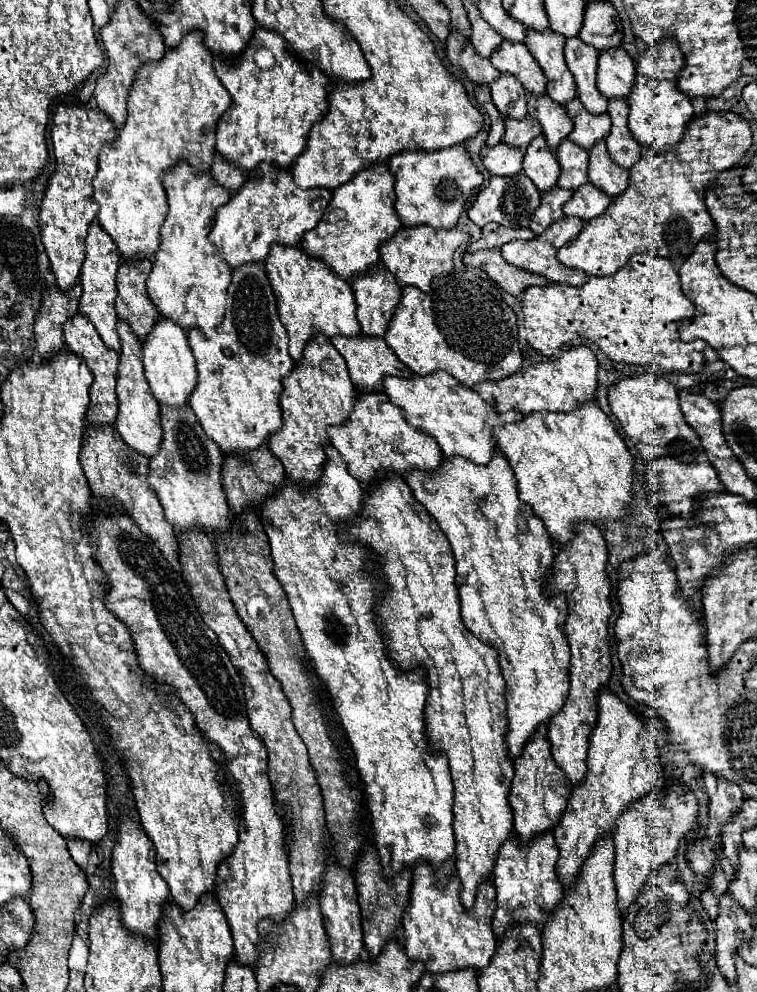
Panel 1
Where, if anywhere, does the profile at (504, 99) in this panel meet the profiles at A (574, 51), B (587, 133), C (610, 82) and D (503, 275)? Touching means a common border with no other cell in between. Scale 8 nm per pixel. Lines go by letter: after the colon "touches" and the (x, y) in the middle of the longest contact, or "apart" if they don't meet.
A: apart
B: apart
C: apart
D: apart

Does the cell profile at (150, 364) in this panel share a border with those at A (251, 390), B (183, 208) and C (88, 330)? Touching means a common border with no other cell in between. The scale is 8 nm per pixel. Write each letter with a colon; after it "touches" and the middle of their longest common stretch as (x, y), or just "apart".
A: touches (195, 367)
B: touches (175, 323)
C: apart

